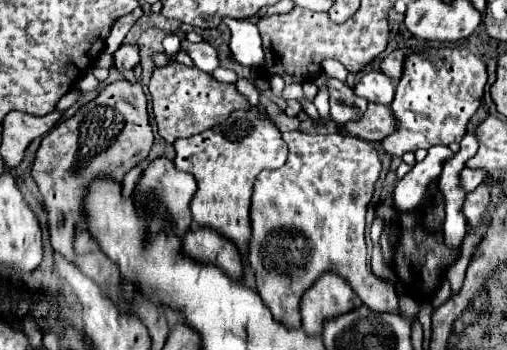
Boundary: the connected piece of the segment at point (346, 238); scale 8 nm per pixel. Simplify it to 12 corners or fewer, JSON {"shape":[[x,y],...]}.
{"shape":[[285,131],[251,195],[249,265],[301,327],[323,269],[373,313],[397,293],[367,267],[375,143]]}

